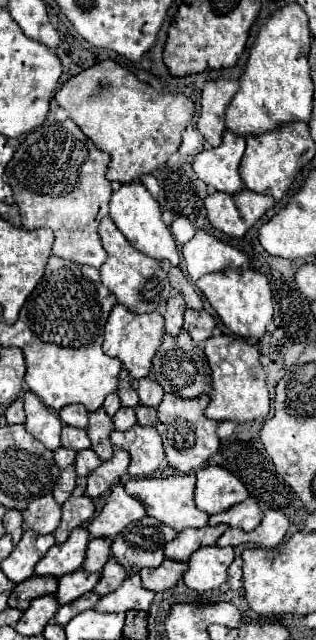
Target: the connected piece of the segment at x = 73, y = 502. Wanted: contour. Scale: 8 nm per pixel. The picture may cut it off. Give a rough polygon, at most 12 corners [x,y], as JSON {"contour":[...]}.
{"contour":[[86,480],[62,504],[56,544],[90,520],[94,504],[86,496]]}

